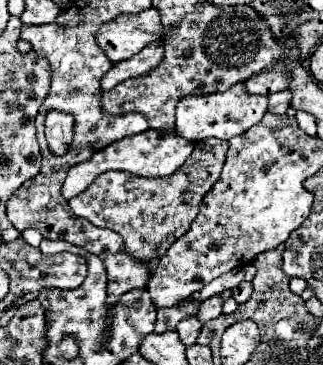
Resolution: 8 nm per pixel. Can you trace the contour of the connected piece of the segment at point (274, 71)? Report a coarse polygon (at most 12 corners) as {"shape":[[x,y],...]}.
{"shape":[[268,66],[248,78],[252,94],[274,94],[288,88],[286,66]]}

